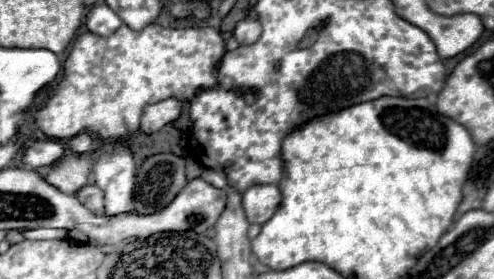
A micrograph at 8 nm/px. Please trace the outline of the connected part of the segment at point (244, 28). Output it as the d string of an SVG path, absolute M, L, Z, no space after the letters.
M245 18L235 26L233 36L239 44L253 44L261 36L261 24L253 18Z

